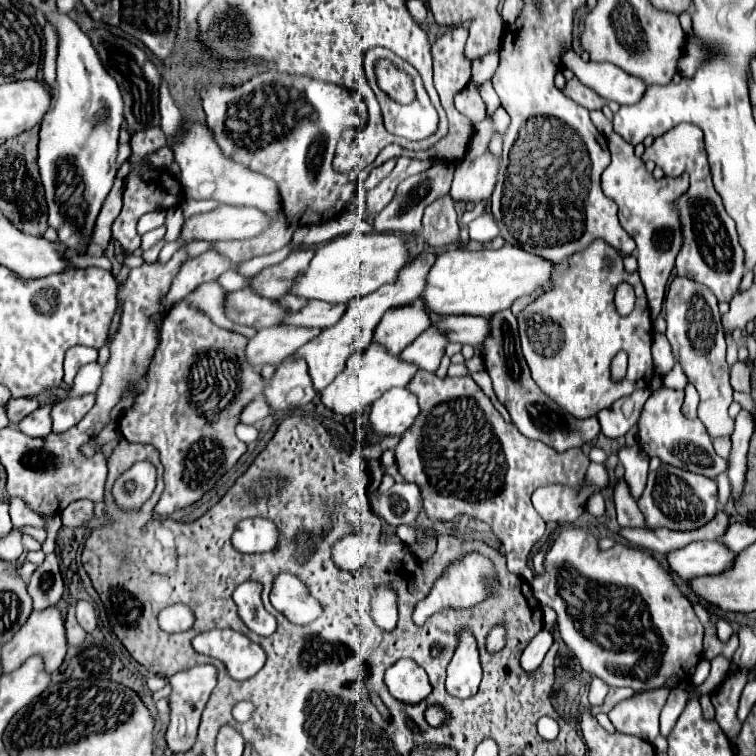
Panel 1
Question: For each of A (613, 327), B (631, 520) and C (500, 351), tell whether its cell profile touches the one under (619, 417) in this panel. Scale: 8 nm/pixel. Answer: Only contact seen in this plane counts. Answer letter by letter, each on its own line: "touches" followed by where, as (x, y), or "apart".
A: touches (622, 397)
B: apart
C: touches (599, 423)

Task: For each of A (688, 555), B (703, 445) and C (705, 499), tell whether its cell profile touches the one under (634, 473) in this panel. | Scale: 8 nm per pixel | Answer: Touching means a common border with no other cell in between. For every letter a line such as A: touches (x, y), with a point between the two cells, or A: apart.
A: apart
B: touches (643, 451)
C: touches (643, 487)

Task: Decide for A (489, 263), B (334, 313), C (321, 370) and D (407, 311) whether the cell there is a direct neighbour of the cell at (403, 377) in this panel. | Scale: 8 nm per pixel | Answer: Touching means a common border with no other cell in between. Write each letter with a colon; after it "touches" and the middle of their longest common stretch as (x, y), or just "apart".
A: apart
B: apart
C: touches (345, 366)
D: touches (386, 348)

